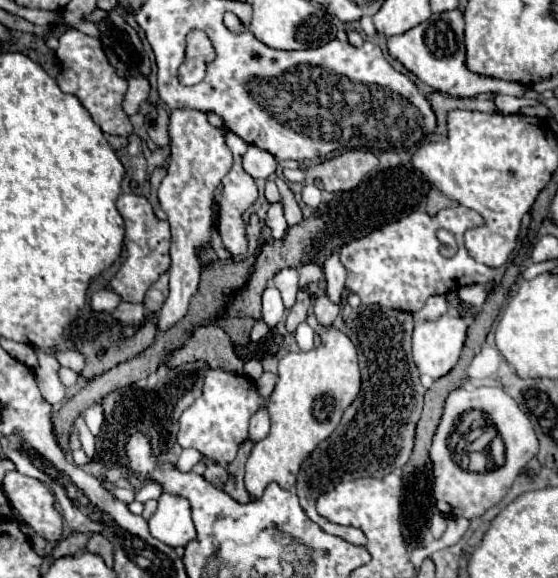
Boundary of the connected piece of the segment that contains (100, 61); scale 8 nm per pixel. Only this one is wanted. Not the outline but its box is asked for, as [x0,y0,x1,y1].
[55,28,133,136]

